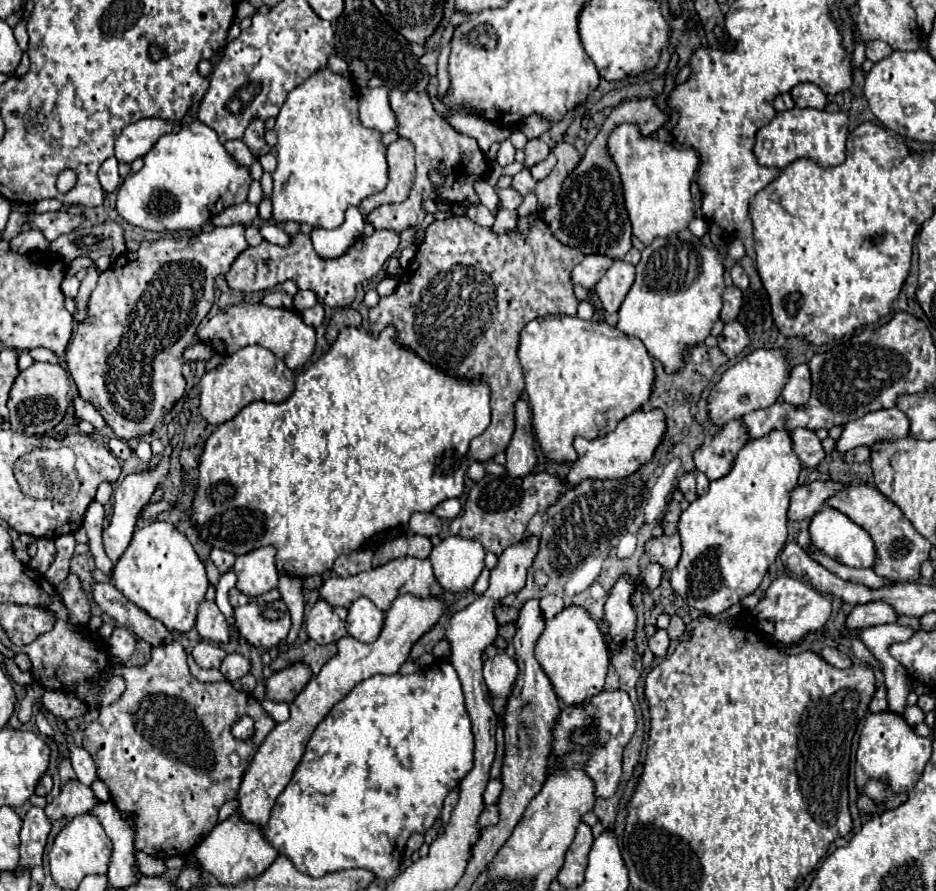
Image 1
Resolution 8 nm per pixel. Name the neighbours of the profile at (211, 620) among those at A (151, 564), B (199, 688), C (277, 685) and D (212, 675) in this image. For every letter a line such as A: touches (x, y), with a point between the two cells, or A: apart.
A: touches (197, 612)
B: apart
C: apart
D: apart

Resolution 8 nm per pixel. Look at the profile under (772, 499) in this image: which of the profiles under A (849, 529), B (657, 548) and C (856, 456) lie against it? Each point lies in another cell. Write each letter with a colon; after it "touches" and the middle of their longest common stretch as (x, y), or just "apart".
A: apart
B: touches (681, 551)
C: apart

